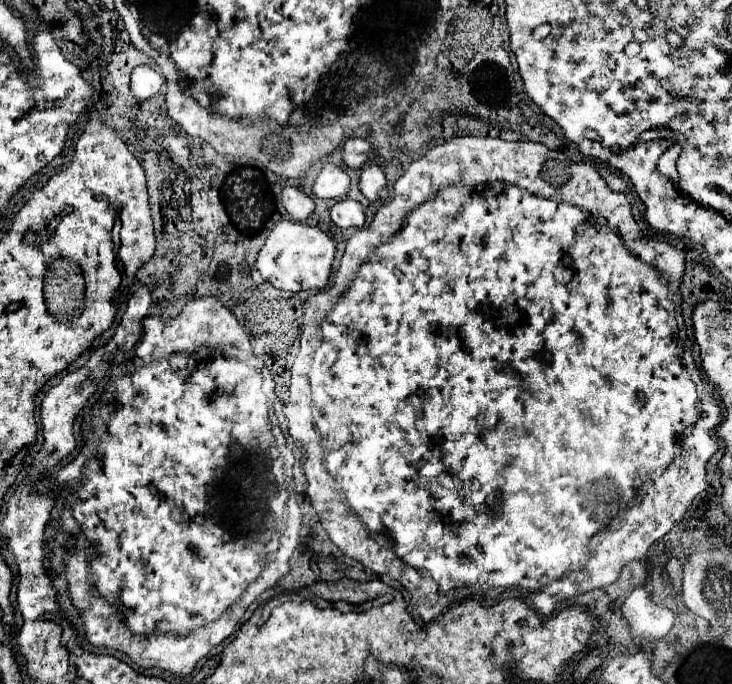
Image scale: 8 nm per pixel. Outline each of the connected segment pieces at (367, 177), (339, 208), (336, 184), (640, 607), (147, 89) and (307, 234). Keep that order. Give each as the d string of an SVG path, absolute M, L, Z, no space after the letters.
M369 164L365 168L361 168L361 182L359 182L361 192L371 200L387 200L389 198L389 190L387 190L387 178L381 166L377 164Z
M345 198L339 200L333 208L331 208L331 220L339 226L339 228L361 228L365 224L365 210L359 202Z
M325 164L319 172L313 194L319 198L343 198L349 192L349 176L335 164Z
M637 588L627 596L623 602L623 616L633 638L639 640L663 640L673 626L673 612L657 606L645 588Z
M137 66L131 72L131 92L139 100L147 100L159 92L163 84L163 78L159 72L155 72L151 66Z
M281 220L271 230L265 246L257 256L257 270L263 280L273 288L301 292L301 290L321 290L327 286L331 276L331 264L335 256L335 242L323 234L317 226L307 226L303 222Z

